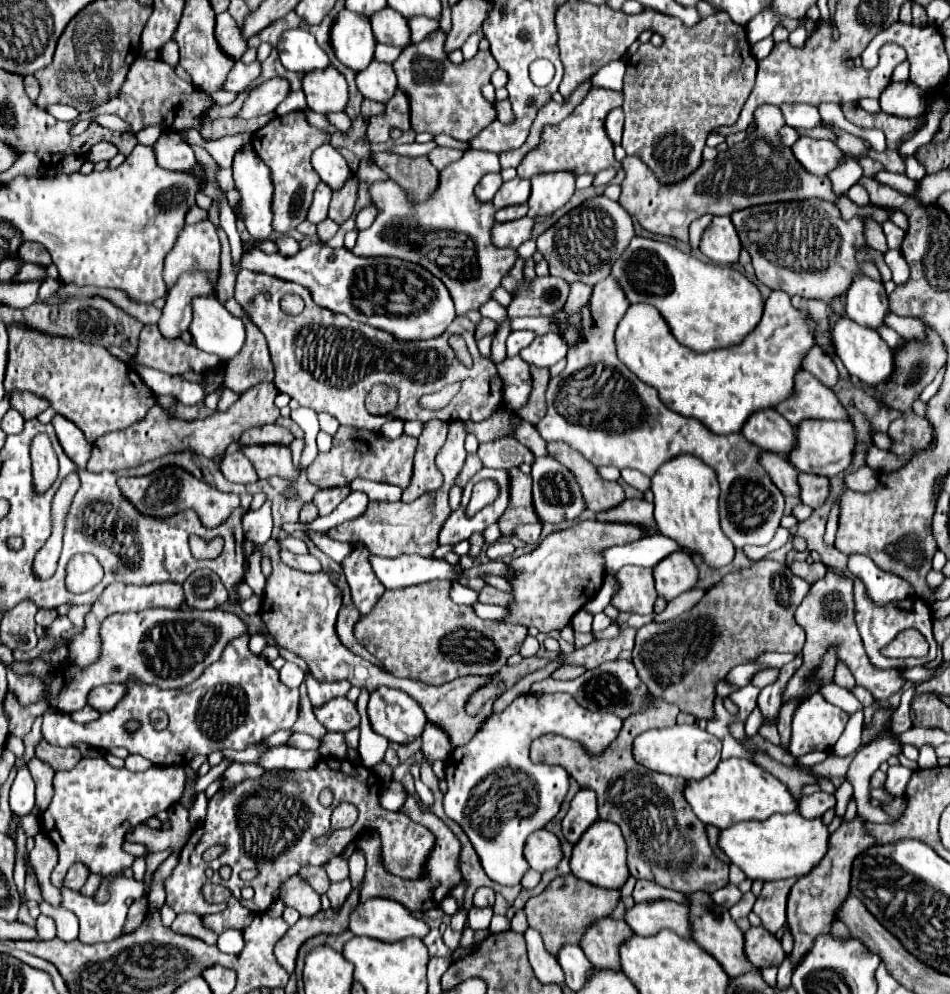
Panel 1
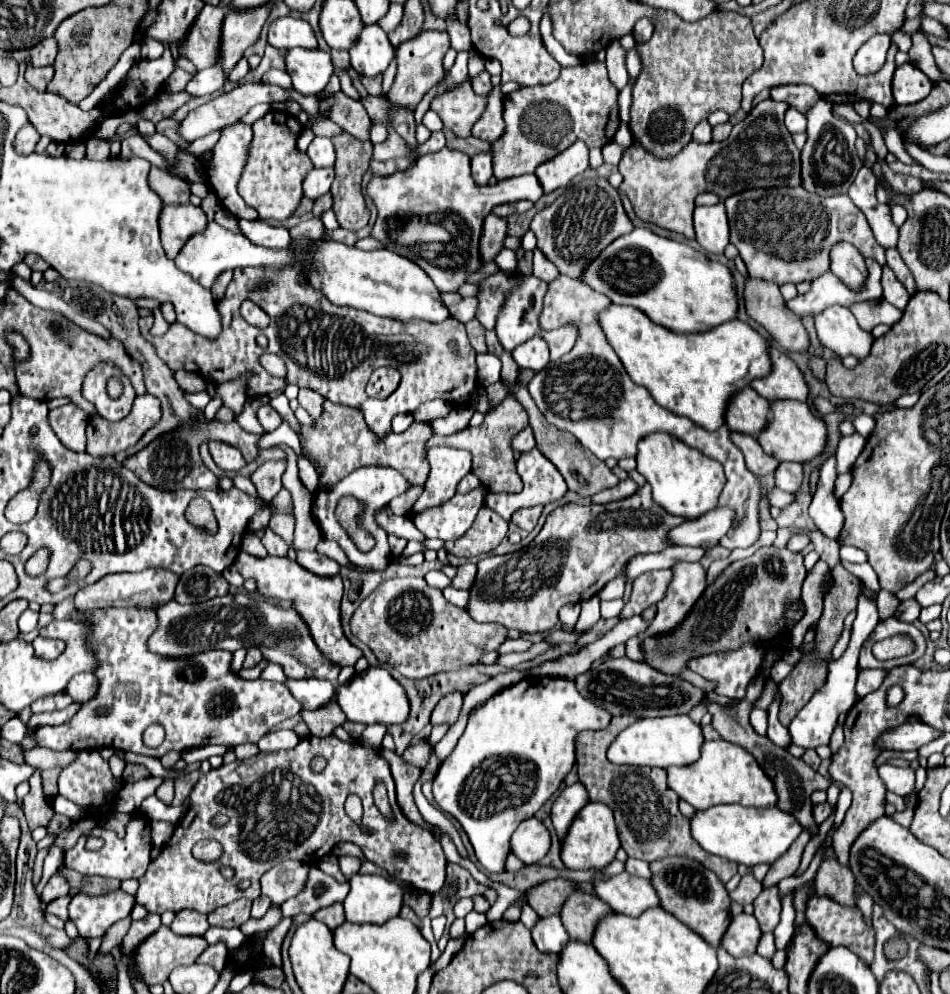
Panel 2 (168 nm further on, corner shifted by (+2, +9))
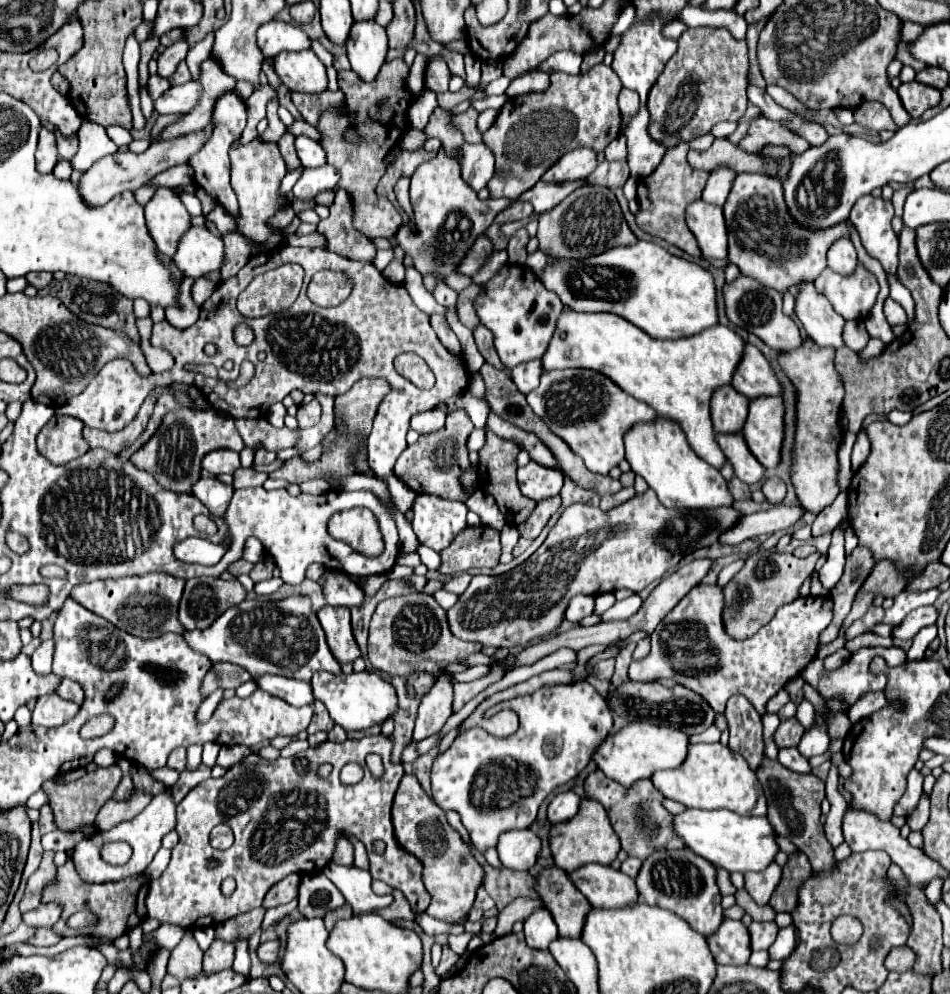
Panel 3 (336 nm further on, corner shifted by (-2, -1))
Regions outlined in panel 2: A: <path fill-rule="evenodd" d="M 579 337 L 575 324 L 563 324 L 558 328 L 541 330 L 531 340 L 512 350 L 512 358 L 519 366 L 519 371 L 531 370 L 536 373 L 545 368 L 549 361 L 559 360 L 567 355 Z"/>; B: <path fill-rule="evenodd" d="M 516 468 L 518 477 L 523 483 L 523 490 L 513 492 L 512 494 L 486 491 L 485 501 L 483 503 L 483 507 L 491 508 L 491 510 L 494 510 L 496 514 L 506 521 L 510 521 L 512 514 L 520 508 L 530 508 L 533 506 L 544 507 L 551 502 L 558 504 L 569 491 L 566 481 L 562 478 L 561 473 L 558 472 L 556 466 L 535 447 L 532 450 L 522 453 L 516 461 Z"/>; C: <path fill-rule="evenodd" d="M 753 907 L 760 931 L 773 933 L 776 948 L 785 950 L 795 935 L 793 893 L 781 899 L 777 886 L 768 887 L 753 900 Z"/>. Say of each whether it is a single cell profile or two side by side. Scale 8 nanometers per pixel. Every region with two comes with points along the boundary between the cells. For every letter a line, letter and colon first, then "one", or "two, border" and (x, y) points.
A: two, border (539, 334), (547, 345), (549, 360)
B: one
C: two, border (781, 899), (779, 922), (773, 929), (773, 932)

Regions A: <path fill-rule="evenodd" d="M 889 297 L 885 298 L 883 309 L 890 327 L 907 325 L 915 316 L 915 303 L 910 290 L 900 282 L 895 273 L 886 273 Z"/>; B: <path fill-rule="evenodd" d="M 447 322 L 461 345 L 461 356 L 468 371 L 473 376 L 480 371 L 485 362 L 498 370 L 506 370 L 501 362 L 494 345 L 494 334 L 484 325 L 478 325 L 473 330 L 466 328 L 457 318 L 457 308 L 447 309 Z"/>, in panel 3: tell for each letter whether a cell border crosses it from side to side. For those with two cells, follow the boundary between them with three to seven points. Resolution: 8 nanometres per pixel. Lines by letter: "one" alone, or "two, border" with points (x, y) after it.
A: two, border (889, 297), (903, 307), (908, 323)
B: two, border (473, 330), (473, 340), (477, 350), (485, 360)

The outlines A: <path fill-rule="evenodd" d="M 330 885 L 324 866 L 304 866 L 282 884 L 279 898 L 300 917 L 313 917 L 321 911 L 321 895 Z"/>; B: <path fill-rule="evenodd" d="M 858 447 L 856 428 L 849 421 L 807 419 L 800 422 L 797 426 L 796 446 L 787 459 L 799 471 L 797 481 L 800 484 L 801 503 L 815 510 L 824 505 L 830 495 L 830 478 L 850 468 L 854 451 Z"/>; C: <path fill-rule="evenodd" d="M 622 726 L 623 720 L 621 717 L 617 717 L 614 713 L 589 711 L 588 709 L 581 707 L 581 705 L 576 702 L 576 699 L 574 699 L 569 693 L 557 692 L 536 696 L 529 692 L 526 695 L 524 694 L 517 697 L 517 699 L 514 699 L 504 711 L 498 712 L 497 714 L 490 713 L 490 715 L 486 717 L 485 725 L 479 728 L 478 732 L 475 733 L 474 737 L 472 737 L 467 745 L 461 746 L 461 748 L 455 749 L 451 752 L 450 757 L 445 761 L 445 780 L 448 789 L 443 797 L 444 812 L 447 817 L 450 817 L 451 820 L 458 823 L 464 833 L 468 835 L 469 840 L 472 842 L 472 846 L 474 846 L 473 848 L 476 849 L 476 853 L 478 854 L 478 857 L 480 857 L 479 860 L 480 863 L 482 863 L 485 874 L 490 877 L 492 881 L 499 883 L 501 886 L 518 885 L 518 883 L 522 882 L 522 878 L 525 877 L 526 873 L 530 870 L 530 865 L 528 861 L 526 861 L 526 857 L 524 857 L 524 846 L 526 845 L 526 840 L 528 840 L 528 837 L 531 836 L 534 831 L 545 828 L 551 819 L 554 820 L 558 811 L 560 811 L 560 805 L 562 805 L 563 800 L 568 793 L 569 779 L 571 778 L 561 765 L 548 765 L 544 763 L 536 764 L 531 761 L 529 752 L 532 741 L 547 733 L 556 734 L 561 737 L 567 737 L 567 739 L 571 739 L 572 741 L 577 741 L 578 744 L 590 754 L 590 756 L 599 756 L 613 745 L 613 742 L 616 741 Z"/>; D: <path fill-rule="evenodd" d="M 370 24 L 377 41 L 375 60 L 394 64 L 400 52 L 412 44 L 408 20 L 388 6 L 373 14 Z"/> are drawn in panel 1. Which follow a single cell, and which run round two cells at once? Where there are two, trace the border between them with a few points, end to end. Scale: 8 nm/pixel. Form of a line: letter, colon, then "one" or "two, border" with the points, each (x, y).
A: two, border (296, 875), (308, 884), (320, 895)
B: two, border (799, 472), (810, 472), (829, 478)
C: one
D: two, border (377, 42), (392, 44), (402, 49)

